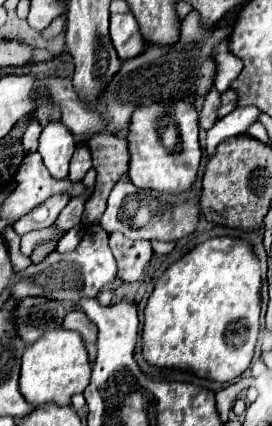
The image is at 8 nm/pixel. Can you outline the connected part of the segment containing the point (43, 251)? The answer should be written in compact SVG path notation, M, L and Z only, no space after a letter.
M53 239L53 241L45 243L45 245L37 245L37 249L35 249L35 251L33 251L33 255L31 255L33 263L41 261L41 259L43 259L43 257L47 257L51 251L55 251L55 245L57 245L57 239Z

